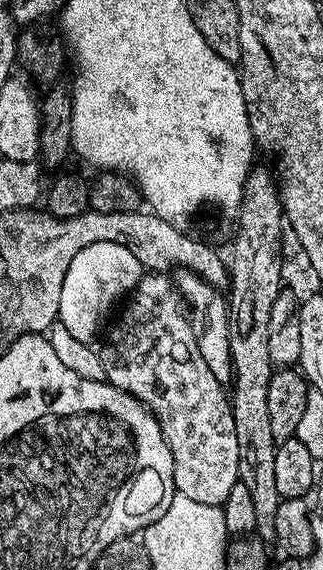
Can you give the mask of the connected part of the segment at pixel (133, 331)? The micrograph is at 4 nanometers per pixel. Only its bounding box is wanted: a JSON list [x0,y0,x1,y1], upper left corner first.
[99,272,240,507]

